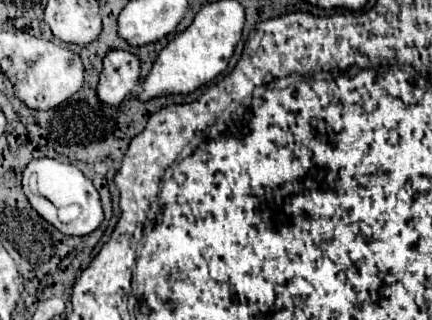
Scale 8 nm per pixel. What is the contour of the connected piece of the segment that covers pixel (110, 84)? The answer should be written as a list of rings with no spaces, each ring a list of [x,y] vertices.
[[[110,50],[102,60],[96,94],[100,102],[108,106],[118,106],[126,94],[134,92],[138,78],[140,78],[138,56],[124,50]]]

